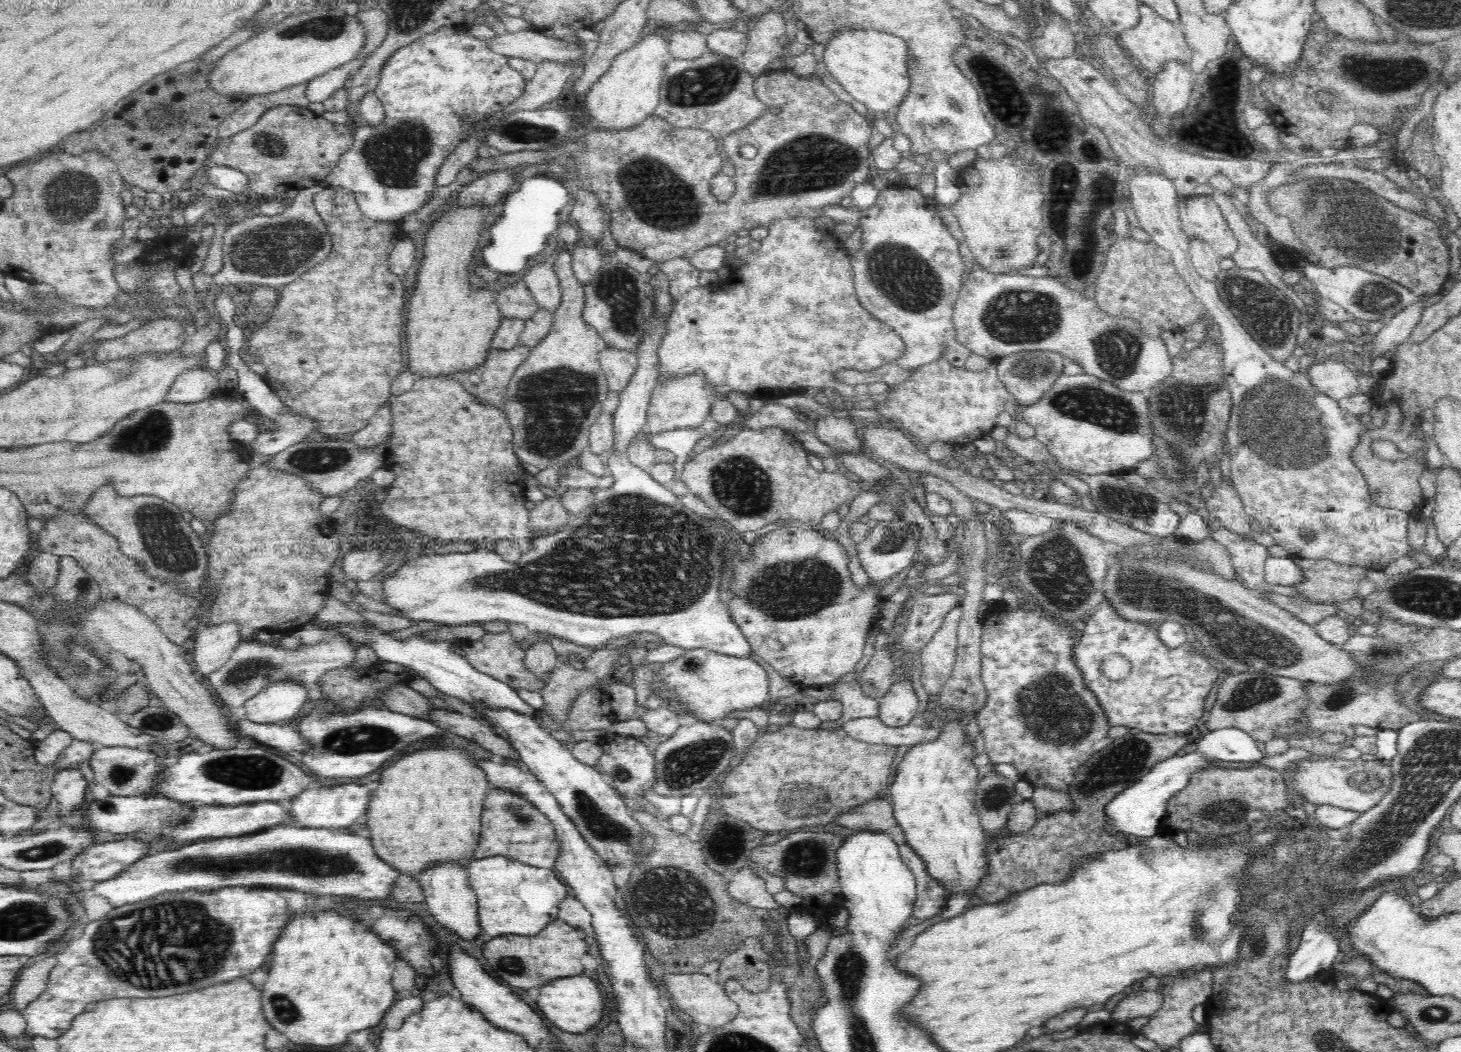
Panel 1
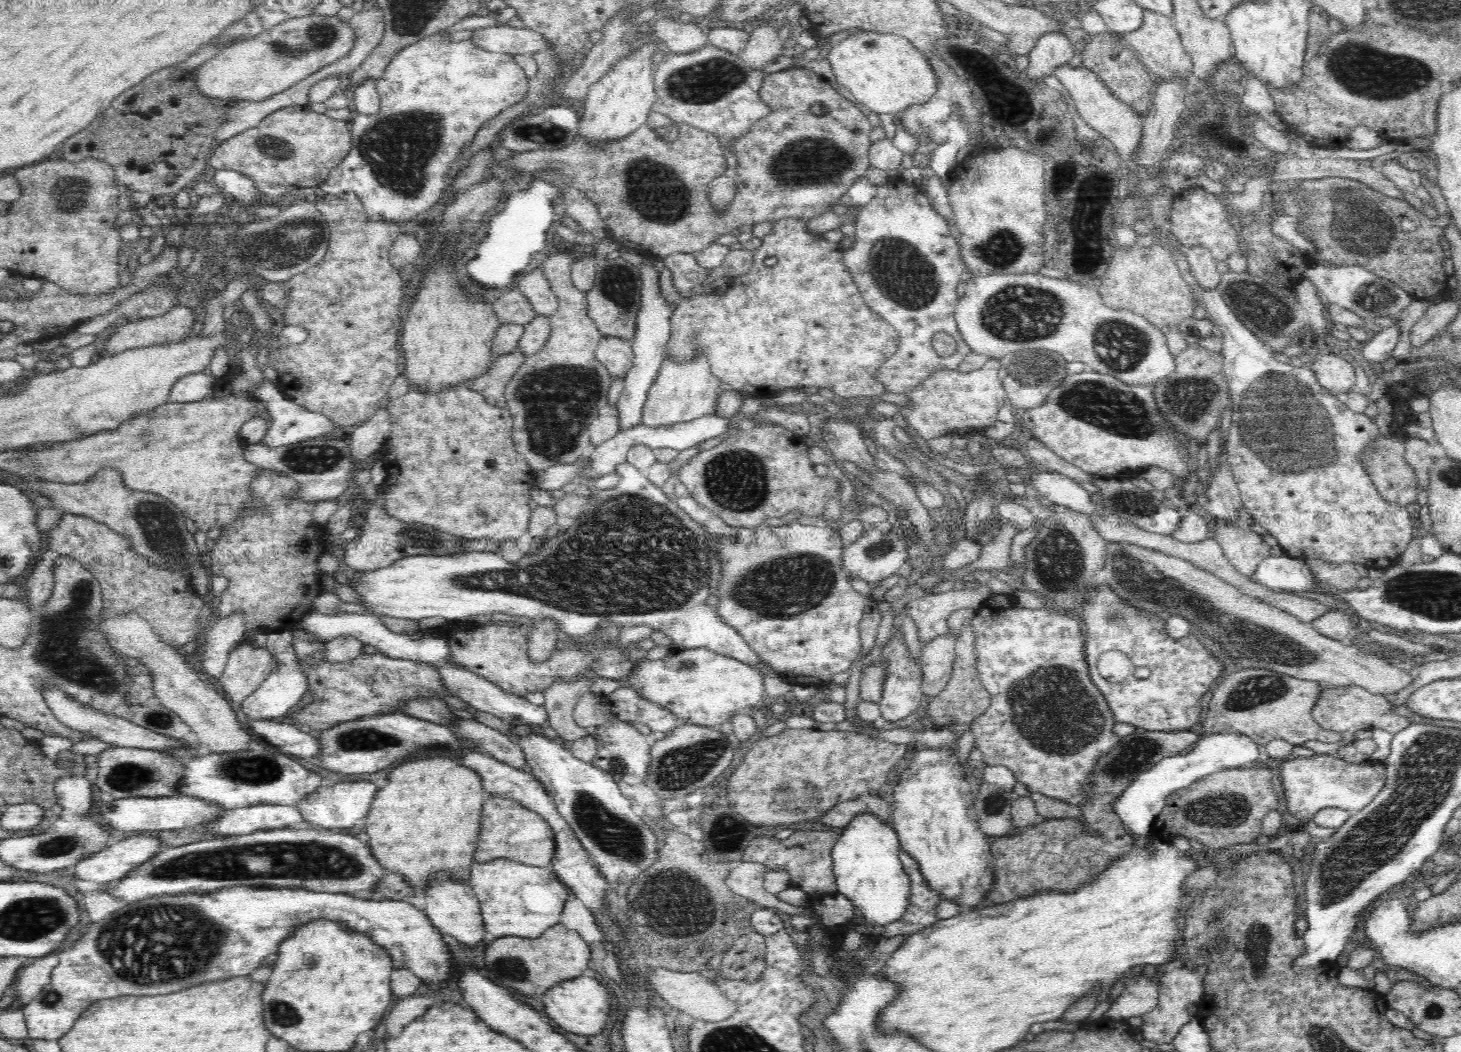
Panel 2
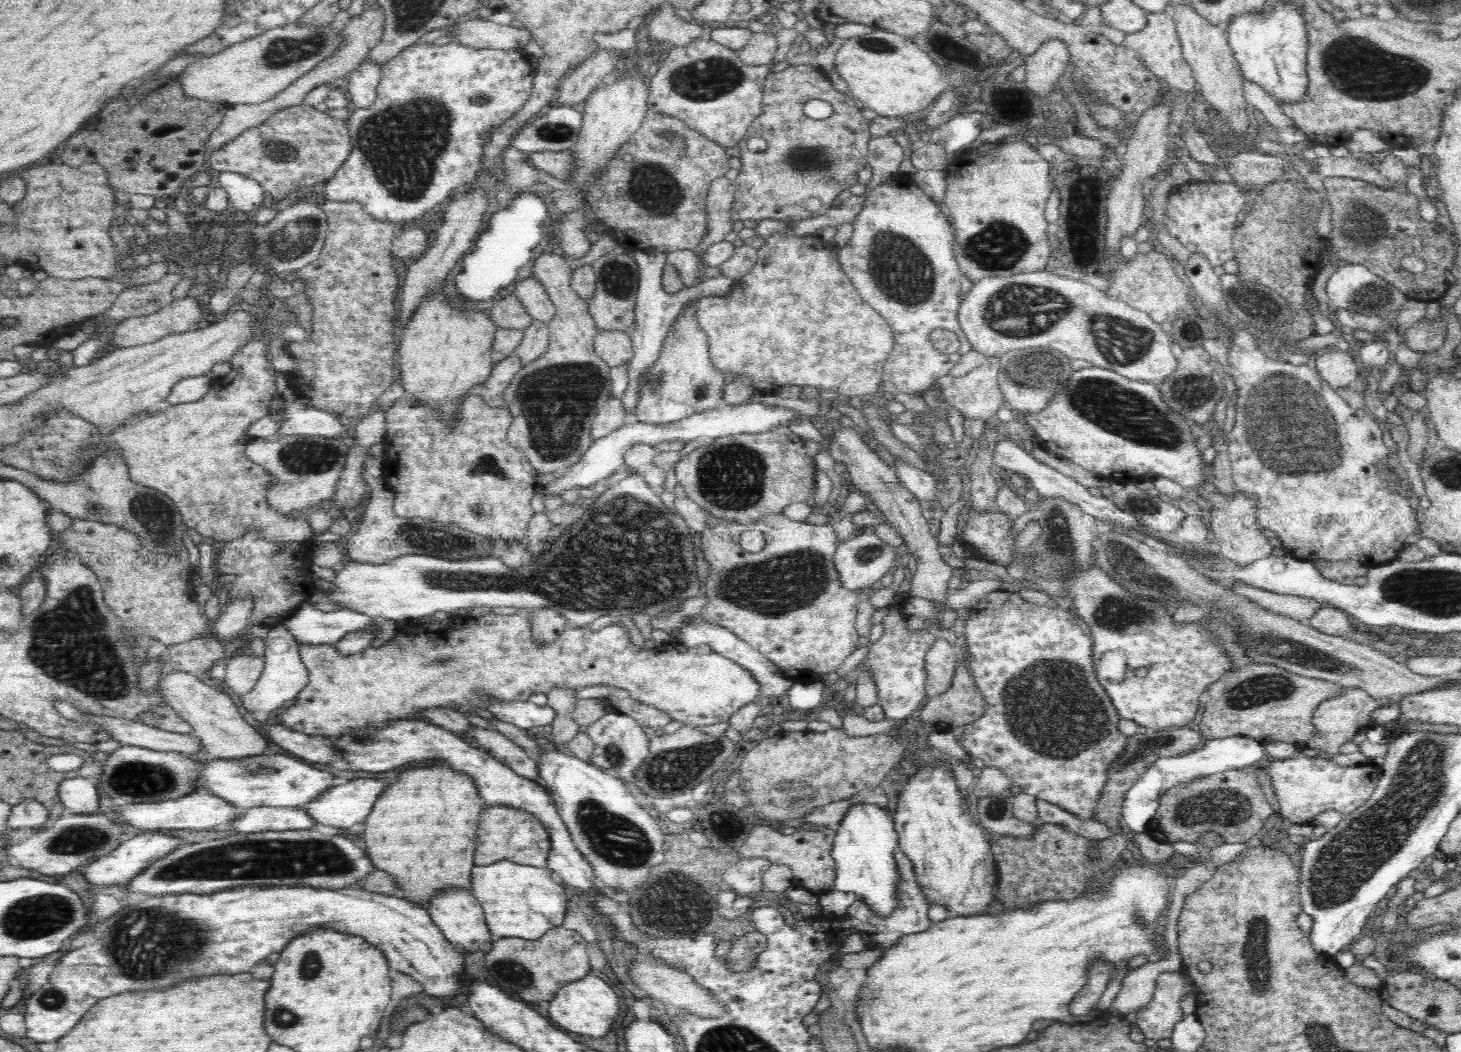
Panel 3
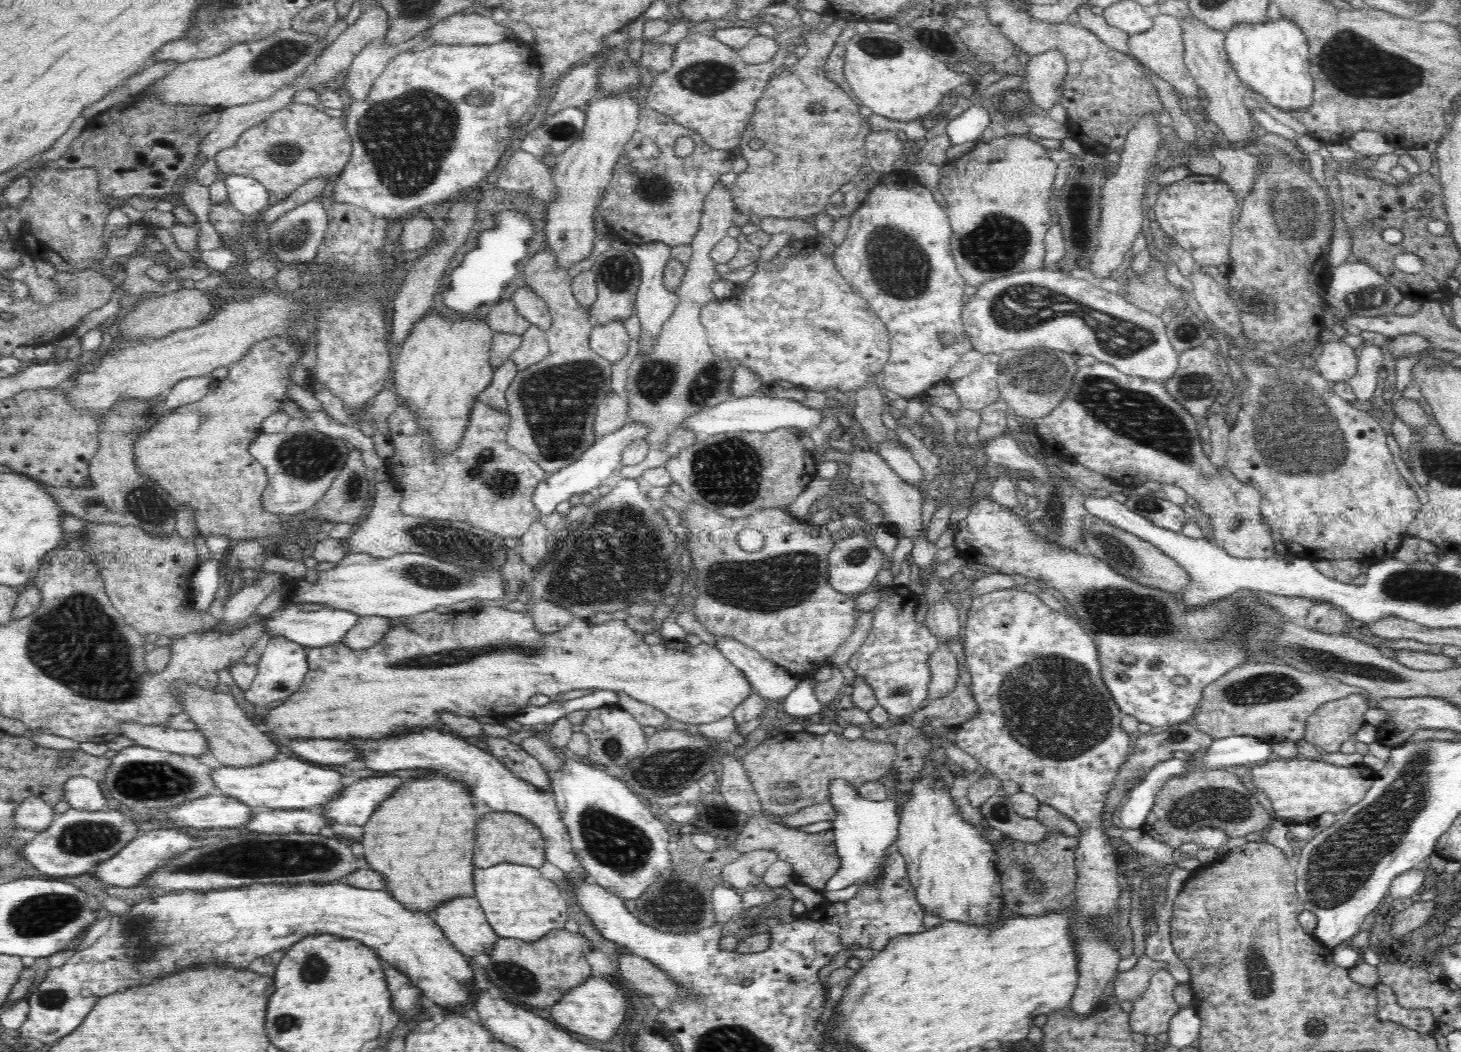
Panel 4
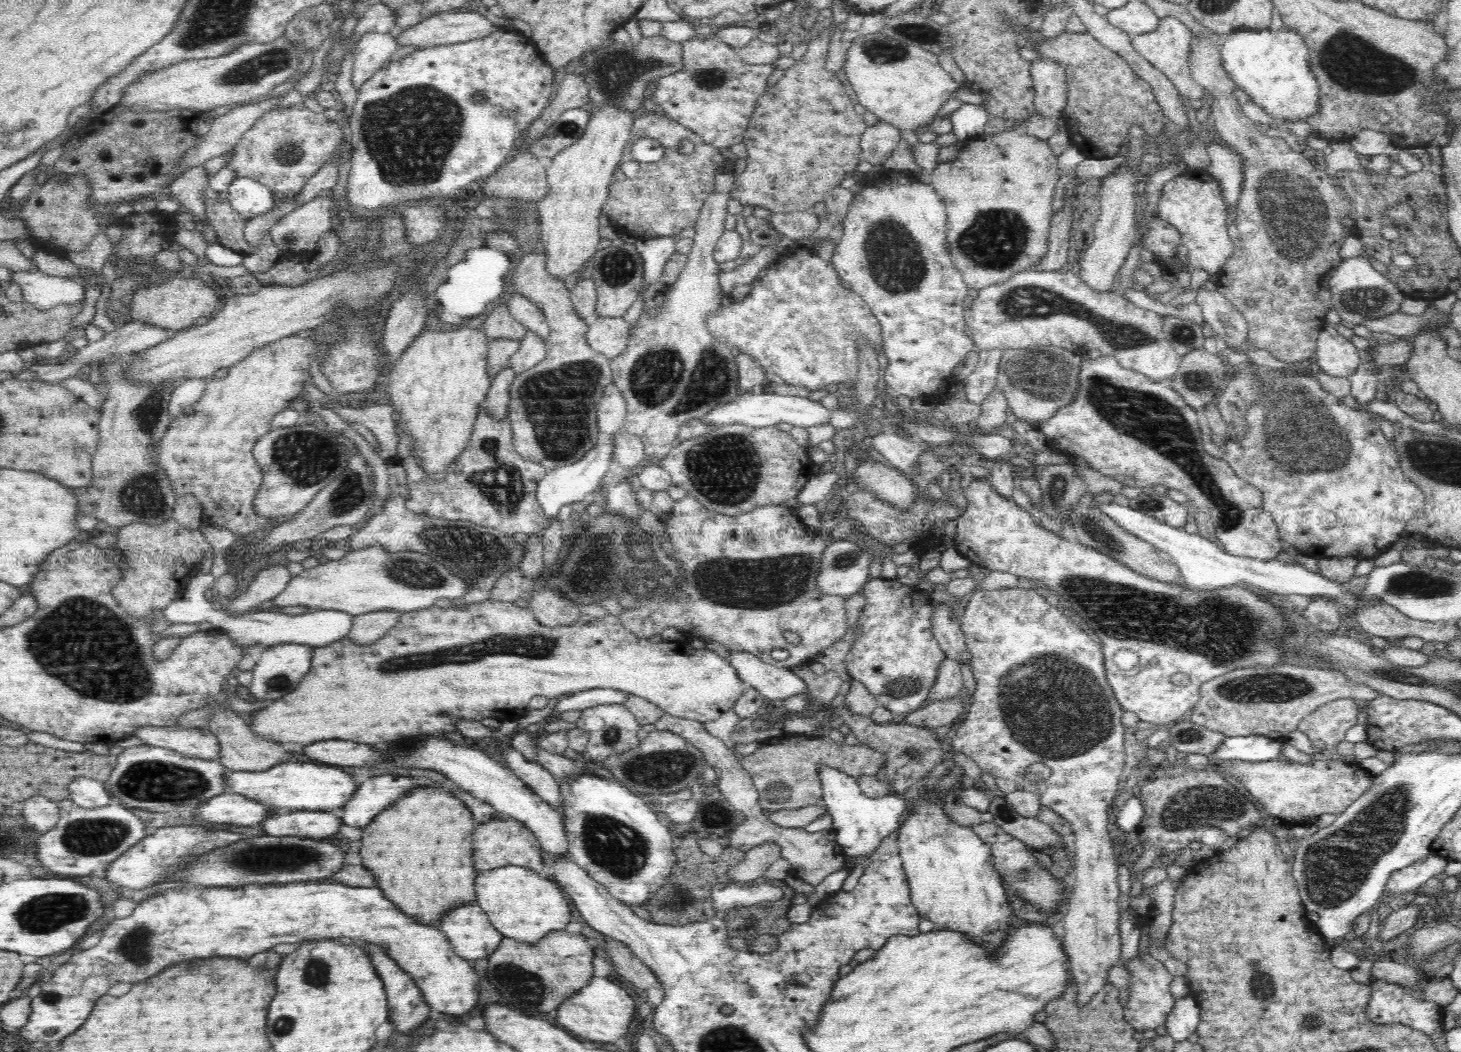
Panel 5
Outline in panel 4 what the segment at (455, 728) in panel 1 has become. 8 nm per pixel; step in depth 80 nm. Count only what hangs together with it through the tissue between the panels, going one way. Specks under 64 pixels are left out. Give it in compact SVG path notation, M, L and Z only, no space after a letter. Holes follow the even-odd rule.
M486 736L484 742L486 742L489 752L518 778L524 779L538 789L552 794L547 771L542 768L536 758L520 748L520 745L510 742L509 739L496 736Z

